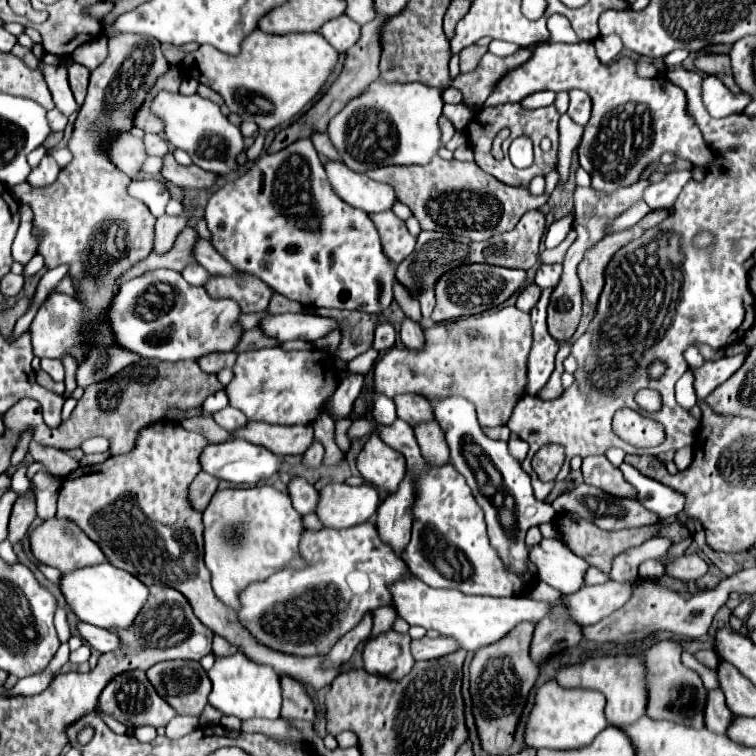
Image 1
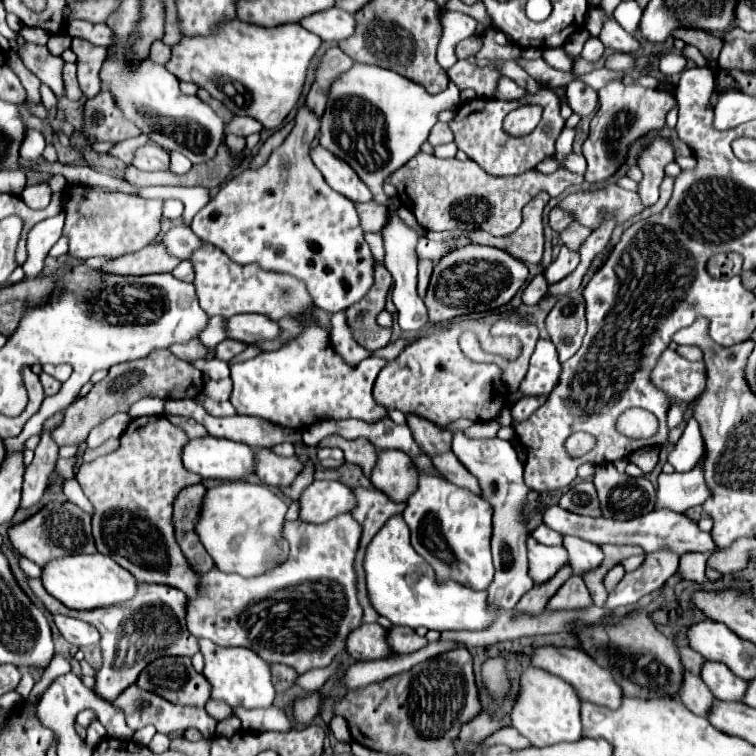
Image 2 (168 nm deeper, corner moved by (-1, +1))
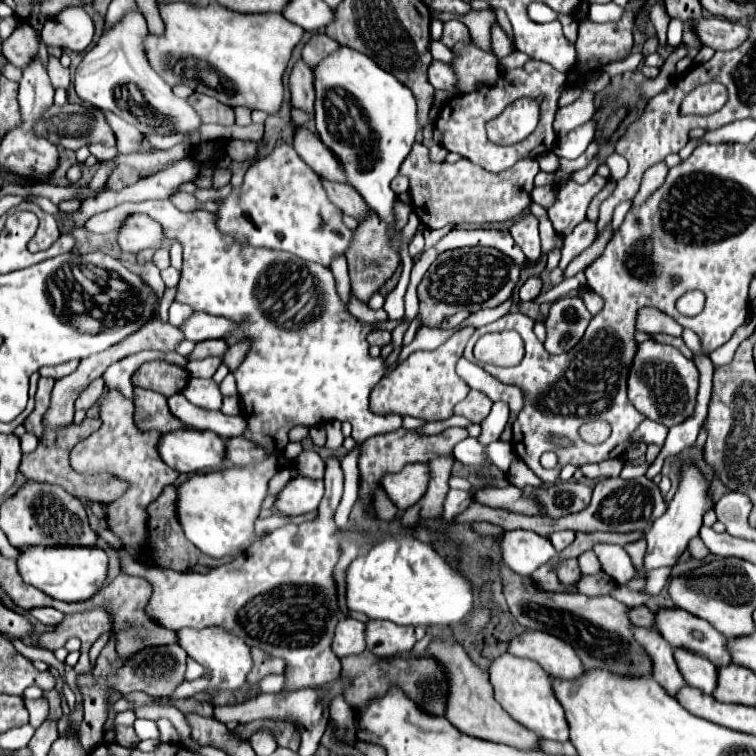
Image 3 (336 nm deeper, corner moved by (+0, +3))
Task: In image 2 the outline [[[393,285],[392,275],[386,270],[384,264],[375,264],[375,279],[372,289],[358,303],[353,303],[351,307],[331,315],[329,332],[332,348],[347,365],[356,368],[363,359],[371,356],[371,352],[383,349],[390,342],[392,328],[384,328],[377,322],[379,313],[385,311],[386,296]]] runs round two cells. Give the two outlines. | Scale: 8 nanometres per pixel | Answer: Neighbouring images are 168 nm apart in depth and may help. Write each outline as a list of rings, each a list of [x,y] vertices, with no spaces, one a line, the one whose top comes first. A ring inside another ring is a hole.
[[[375,264],[372,289],[358,303],[345,309],[345,320],[354,340],[367,351],[383,349],[390,342],[392,328],[384,328],[377,322],[379,313],[385,311],[386,296],[393,285],[392,275],[384,264]]]
[[[345,311],[331,315],[330,324],[331,332],[329,335],[332,348],[347,365],[356,368],[358,363],[371,356],[371,352],[360,346],[351,335],[351,328],[348,327],[345,320]]]

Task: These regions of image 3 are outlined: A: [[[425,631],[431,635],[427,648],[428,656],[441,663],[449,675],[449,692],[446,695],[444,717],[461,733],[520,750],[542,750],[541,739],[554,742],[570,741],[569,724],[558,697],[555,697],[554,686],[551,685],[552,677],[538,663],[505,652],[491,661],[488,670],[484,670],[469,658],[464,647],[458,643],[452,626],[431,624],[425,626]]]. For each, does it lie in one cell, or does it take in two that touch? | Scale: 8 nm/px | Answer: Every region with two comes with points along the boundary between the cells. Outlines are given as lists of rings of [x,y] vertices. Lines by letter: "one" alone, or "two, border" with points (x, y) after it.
A: two, border (488, 670), (488, 681), (494, 700), (510, 716), (533, 731), (540, 739)

